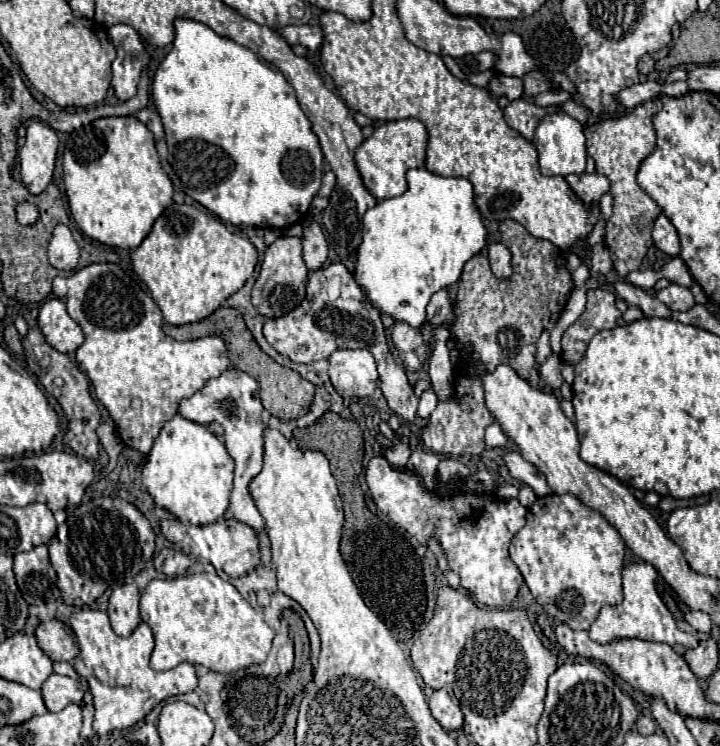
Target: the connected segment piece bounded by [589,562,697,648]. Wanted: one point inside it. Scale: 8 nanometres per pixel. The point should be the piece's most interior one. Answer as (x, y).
(642, 614)

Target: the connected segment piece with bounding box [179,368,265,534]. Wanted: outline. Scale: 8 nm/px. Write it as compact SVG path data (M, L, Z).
M235 368L225 370L217 378L209 378L207 384L203 386L203 390L199 390L191 398L183 398L179 402L179 414L183 414L183 418L197 422L197 424L219 422L223 426L225 446L235 462L235 482L233 482L229 510L235 514L237 520L249 524L255 530L255 534L261 534L265 528L263 516L259 514L259 510L249 494L249 482L261 472L261 464L263 464L263 430L265 430L265 426L261 422L261 412L263 412L263 404L259 398L257 380Z

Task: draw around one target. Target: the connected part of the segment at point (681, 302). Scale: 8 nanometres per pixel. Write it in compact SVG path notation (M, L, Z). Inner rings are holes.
M671 284L669 288L665 290L659 290L655 292L655 296L667 304L671 310L679 310L679 312L687 312L695 306L695 300L693 300L693 294L689 288L685 286L677 286L677 284Z

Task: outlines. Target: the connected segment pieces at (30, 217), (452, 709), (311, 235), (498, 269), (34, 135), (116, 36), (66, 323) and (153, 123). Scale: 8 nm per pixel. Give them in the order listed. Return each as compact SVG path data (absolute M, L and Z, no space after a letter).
M21 202L17 206L17 222L23 224L23 226L29 226L29 224L35 224L39 218L39 210L35 204L29 204L29 202Z
M435 690L431 698L427 700L433 718L445 728L445 730L459 730L463 728L463 714L459 706L449 698L445 690Z
M307 216L303 220L303 258L307 268L319 270L327 260L327 240L323 234L323 228L319 222L313 220L313 216Z
M489 242L487 244L487 256L491 262L491 270L499 280L507 280L513 274L511 266L511 252L501 242Z
M33 122L27 126L27 138L19 150L21 180L31 194L41 194L53 178L59 140L51 126Z
M117 24L109 28L109 38L117 48L117 58L111 66L111 86L115 90L115 96L125 102L135 96L139 76L148 66L150 56L139 34L127 24Z
M51 298L41 306L37 322L47 344L63 354L75 352L85 340L81 326L67 314L65 302L59 298Z
M143 108L143 110L139 110L139 112L135 114L135 118L141 120L141 122L153 132L155 140L161 140L161 138L163 138L163 124L161 124L161 118L159 118L159 114L157 114L155 110Z

